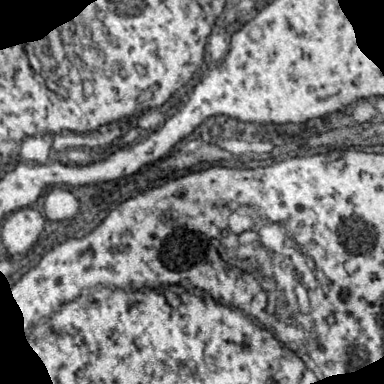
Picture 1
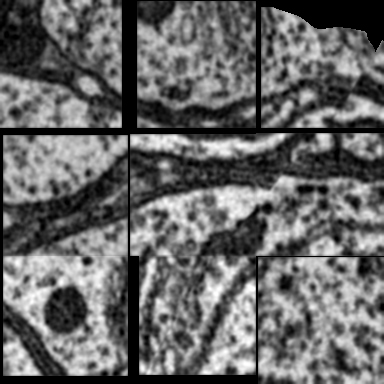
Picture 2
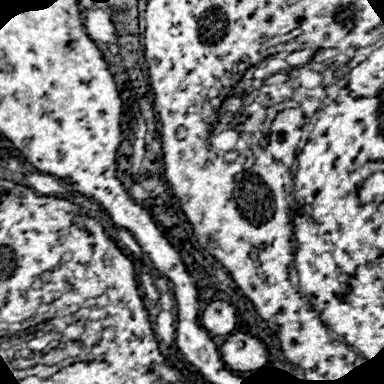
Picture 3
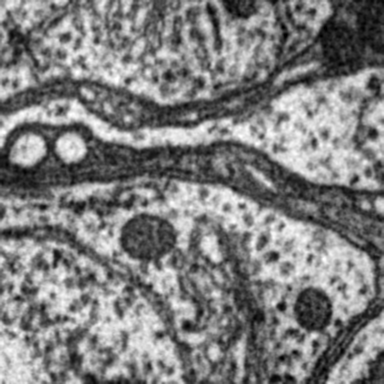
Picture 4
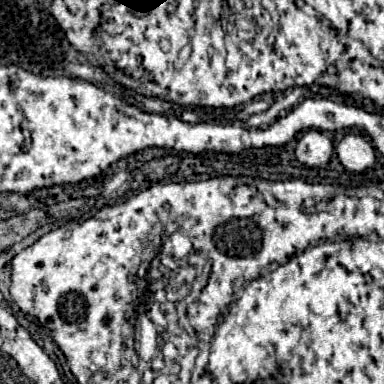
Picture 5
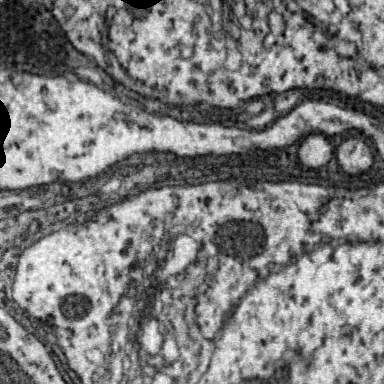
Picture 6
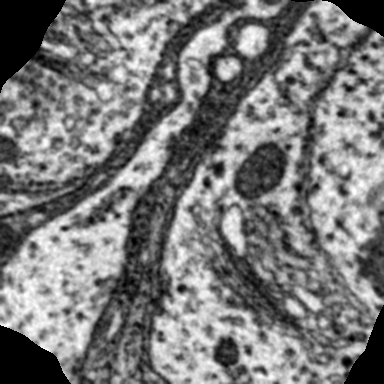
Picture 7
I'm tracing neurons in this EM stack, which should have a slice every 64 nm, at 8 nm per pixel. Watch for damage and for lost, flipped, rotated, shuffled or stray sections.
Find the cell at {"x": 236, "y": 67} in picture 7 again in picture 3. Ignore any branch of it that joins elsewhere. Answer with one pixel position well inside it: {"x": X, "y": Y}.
{"x": 220, "y": 318}

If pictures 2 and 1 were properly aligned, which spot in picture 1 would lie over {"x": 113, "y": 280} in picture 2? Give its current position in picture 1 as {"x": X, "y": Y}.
{"x": 300, "y": 232}

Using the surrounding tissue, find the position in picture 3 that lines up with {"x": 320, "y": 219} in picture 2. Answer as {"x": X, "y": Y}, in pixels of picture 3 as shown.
{"x": 283, "y": 279}

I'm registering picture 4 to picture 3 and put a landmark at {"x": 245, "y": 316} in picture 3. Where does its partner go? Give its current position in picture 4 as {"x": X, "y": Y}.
{"x": 58, "y": 168}

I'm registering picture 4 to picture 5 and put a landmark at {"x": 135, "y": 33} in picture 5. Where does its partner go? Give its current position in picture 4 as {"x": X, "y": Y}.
{"x": 248, "y": 33}

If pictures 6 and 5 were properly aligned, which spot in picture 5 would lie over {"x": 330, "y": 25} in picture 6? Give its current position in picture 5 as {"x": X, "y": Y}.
{"x": 330, "y": 25}

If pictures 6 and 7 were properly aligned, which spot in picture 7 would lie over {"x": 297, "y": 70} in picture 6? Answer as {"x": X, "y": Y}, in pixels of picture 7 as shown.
{"x": 148, "y": 40}

